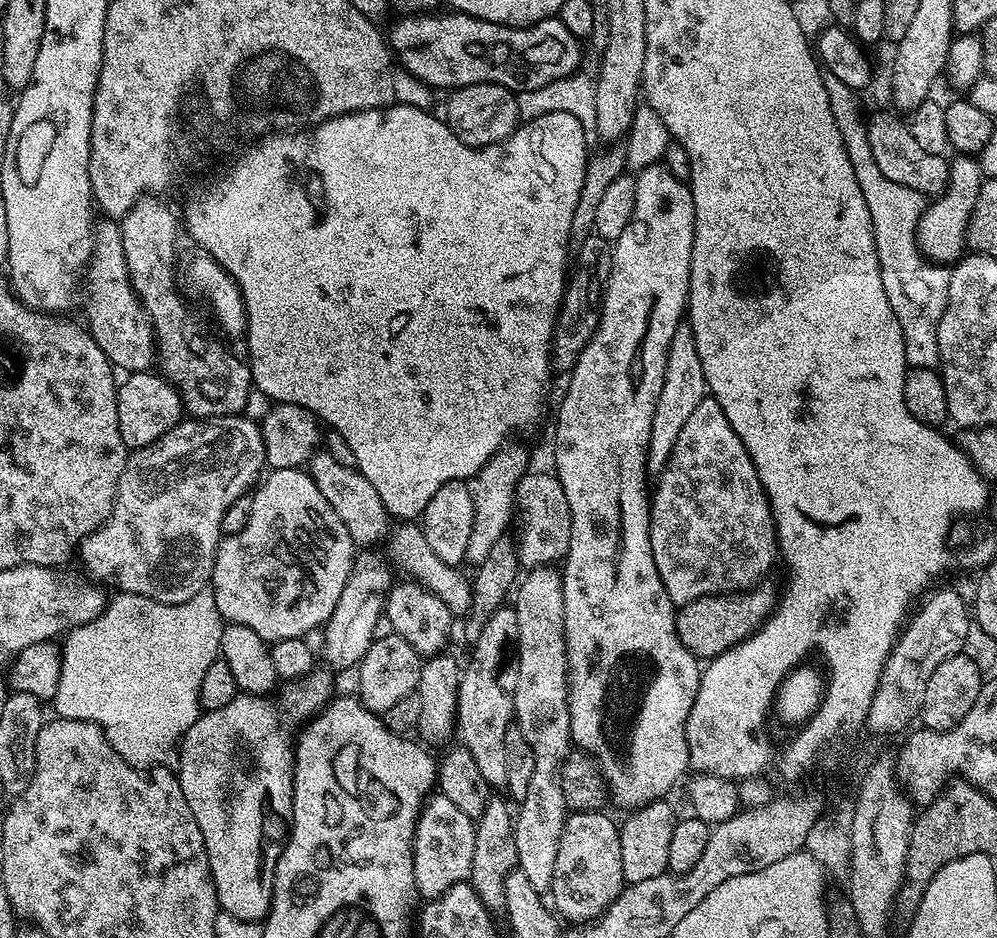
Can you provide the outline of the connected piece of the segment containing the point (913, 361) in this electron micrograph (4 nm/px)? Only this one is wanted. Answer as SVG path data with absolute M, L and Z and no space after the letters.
M824 72L826 94L830 94L830 110L834 114L834 122L838 122L838 130L842 134L842 142L846 146L846 154L850 157L850 166L854 166L854 178L858 186L862 186L862 198L866 198L866 210L870 210L870 222L874 230L874 242L878 250L878 266L882 270L882 286L886 290L886 302L894 310L898 318L898 326L902 326L902 338L909 365L913 368L936 368L940 363L938 350L938 322L942 322L942 314L948 305L948 287L951 271L945 265L927 260L920 251L916 241L916 227L926 207L926 198L918 190L910 190L910 186L898 186L898 182L890 182L882 170L878 170L878 162L874 162L874 153L870 150L870 138L865 117L860 117L860 100L857 93L846 82L834 78L834 74Z

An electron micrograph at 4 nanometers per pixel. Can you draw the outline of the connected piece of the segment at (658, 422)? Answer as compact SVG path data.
M682 322L678 330L674 330L674 338L670 338L670 346L666 354L666 370L662 382L662 394L658 394L658 402L654 406L654 422L650 426L650 442L648 443L648 471L659 474L668 465L674 444L678 442L678 434L690 413L702 401L709 399L706 374L702 374L702 358L698 358L698 346L694 342L692 327L687 322Z

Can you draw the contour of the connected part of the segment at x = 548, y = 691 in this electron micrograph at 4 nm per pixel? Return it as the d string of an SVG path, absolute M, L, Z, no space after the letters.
M552 566L531 569L515 589L514 607L518 618L518 686L514 690L514 724L534 750L534 775L530 777L526 798L518 801L518 811L514 816L514 842L518 846L518 866L526 878L530 878L530 886L544 894L552 886L558 842L562 842L562 830L570 815L560 785L560 771L574 748L568 709L568 655L561 573Z

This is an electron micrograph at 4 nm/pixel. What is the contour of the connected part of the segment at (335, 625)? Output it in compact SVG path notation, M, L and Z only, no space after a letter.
M360 550L353 555L350 578L346 578L346 586L342 586L342 598L338 598L334 614L330 614L328 623L322 629L324 635L322 660L332 668L355 669L366 654L366 650L370 650L372 641L377 635L376 623L384 615L384 604L394 583L392 577L394 572L389 561L381 553L380 556L376 550Z

